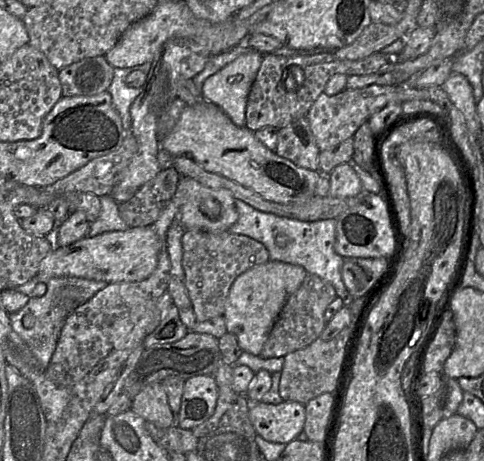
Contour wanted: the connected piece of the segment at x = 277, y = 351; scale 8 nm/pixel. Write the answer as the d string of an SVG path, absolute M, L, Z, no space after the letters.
M307 273L300 287L287 299L260 356L263 358L284 357L290 352L310 345L324 330L326 326L324 312L336 297L335 289L330 283L317 275Z

